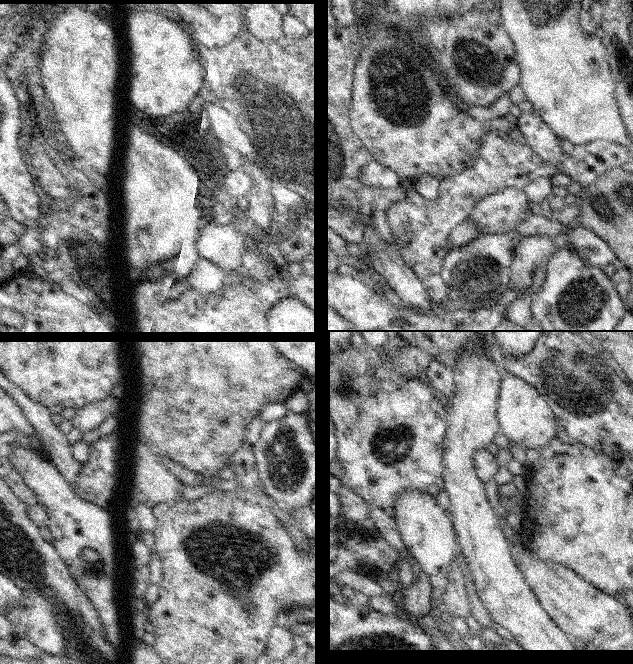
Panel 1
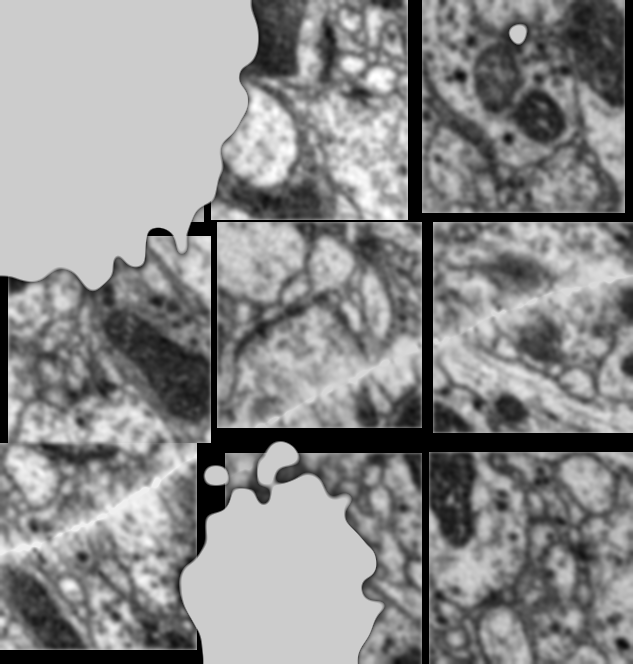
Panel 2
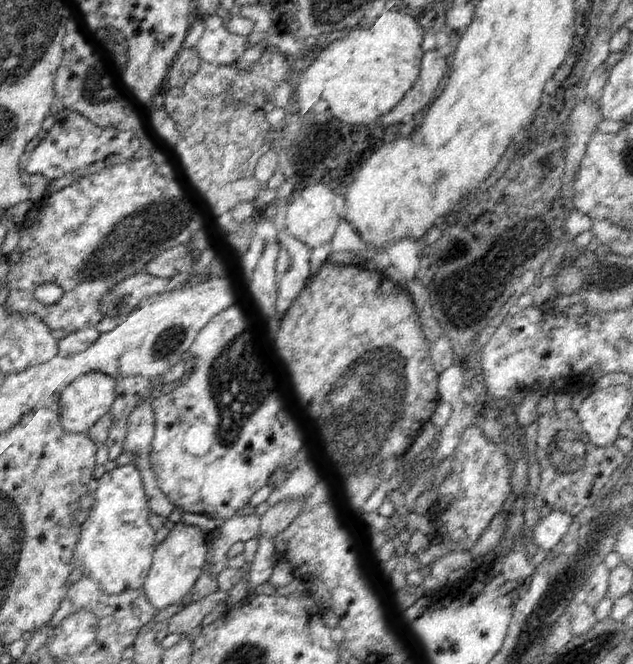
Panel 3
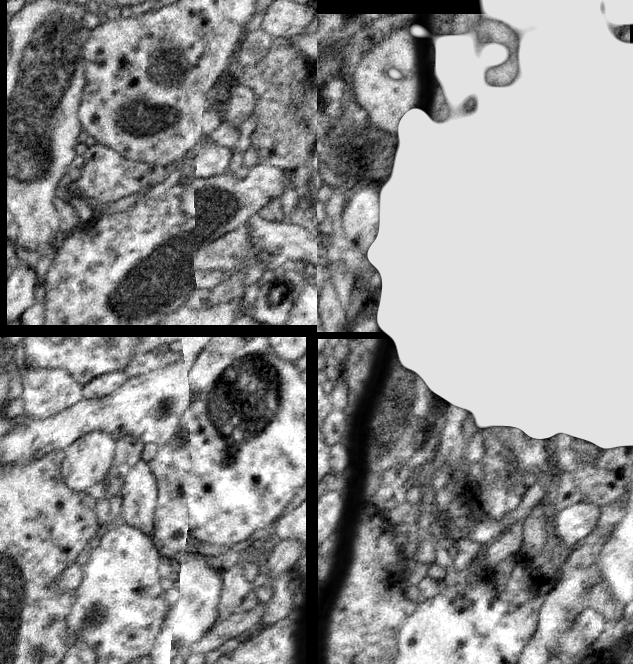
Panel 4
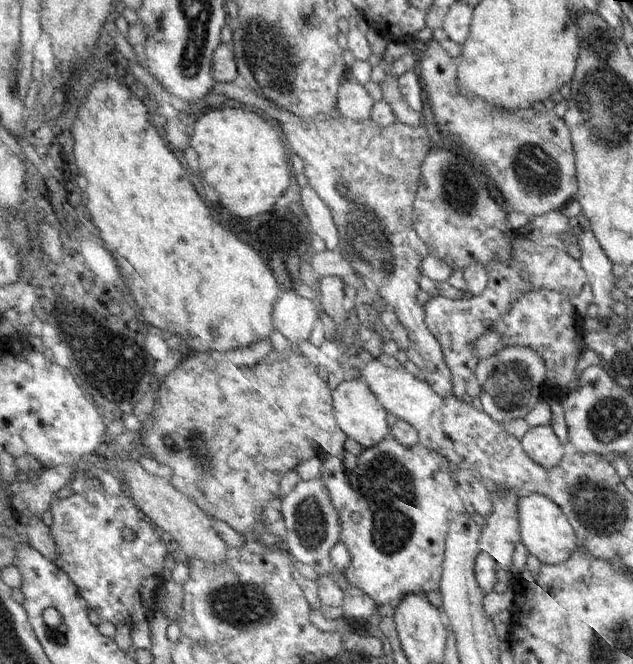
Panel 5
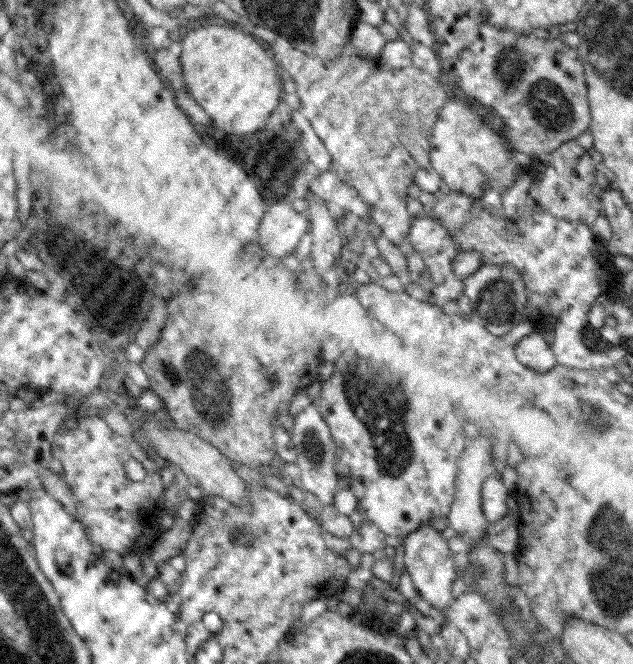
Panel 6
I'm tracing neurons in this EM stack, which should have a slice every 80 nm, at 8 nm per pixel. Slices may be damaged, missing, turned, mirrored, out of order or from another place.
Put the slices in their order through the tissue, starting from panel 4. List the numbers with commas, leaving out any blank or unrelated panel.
4, 3, 2, 6, 5, 1

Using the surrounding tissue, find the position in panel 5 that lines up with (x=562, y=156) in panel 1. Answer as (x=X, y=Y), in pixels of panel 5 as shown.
(x=611, y=268)

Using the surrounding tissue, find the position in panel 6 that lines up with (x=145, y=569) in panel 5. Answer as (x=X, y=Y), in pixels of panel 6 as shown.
(x=152, y=501)

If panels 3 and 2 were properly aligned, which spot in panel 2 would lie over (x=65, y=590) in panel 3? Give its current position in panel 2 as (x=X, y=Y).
(x=610, y=663)

